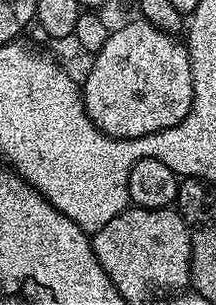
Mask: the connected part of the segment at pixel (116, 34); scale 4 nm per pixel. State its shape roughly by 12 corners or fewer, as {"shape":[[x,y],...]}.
{"shape":[[135,18],[93,57],[82,104],[114,140],[179,124],[190,53]]}

